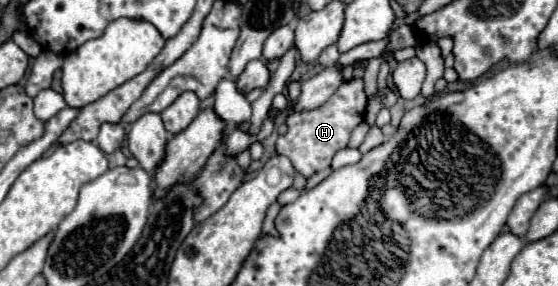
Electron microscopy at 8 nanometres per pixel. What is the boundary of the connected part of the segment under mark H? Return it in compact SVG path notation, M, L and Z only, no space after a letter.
M351 79L345 81L335 95L321 107L313 111L291 111L287 113L287 127L289 131L277 139L277 153L291 159L295 171L299 171L303 177L309 177L325 167L329 167L333 155L347 147L351 139L351 131L363 121L365 115L365 103L367 97L363 93L363 81Z

